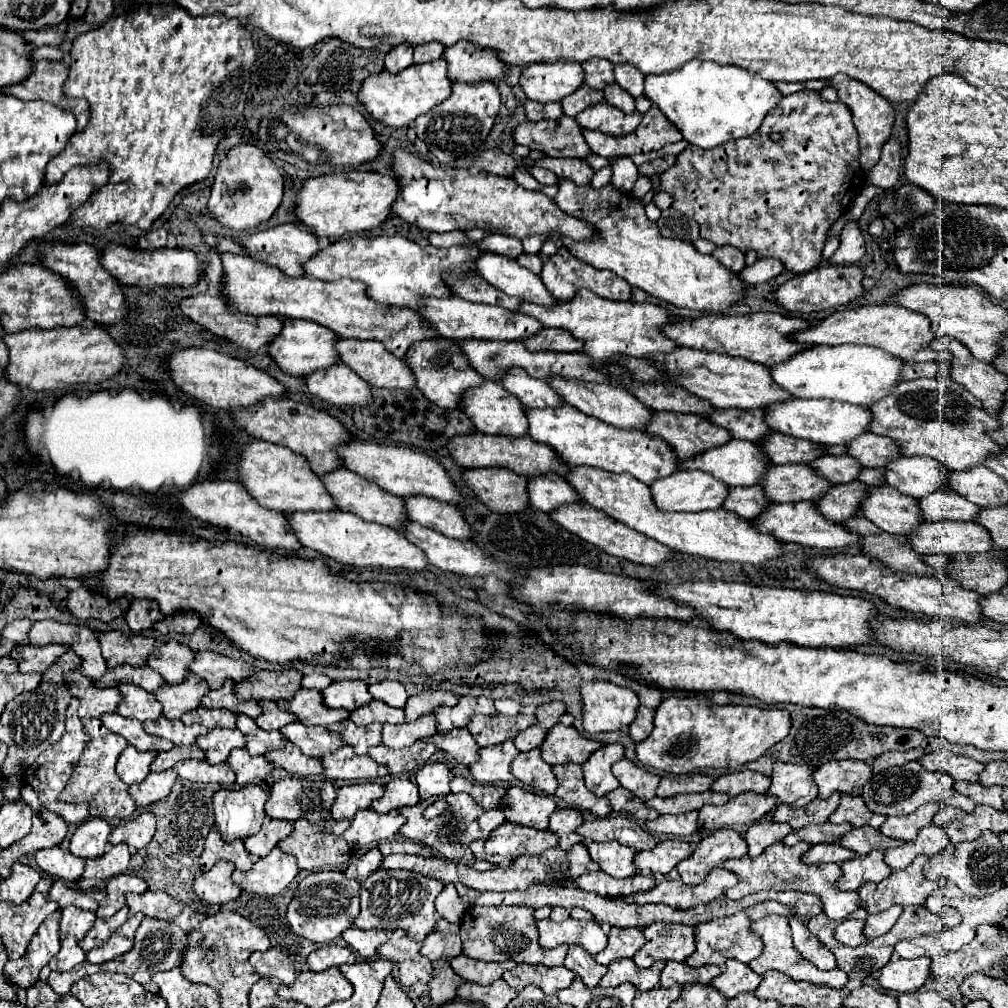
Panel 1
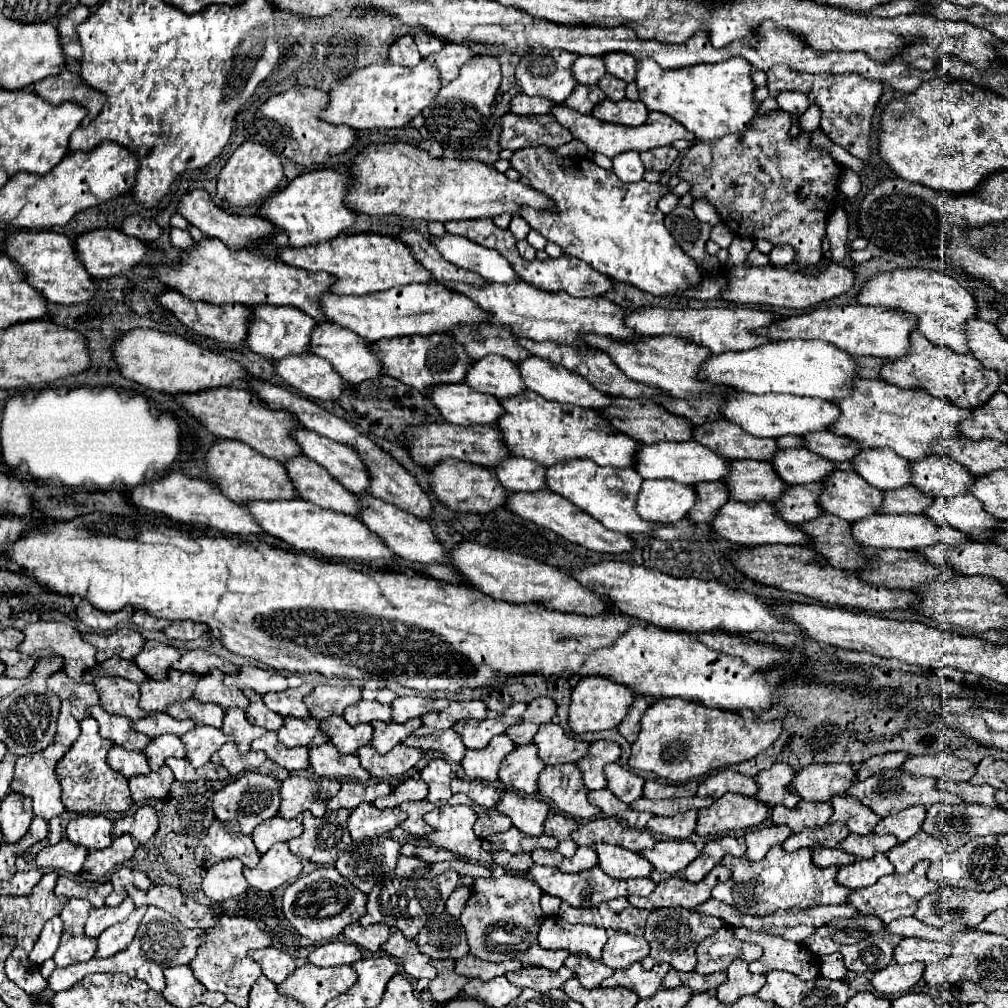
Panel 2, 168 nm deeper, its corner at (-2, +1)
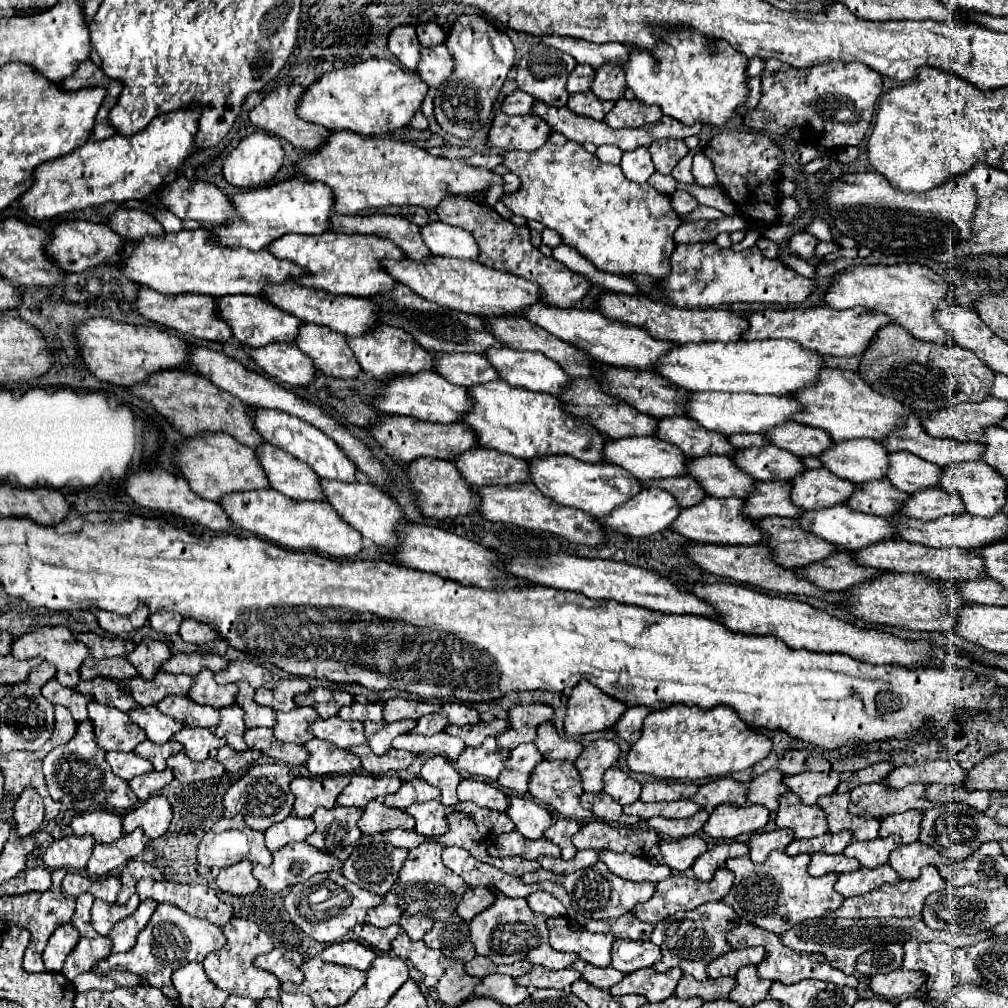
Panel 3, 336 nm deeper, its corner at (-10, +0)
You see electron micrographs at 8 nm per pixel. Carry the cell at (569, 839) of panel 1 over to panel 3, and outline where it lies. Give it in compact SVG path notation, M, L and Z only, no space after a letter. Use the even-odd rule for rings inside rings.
M558 818L546 832L544 838L560 848L560 856L564 860L572 860L576 854L576 848L572 844L572 836L580 830L580 822L570 818Z

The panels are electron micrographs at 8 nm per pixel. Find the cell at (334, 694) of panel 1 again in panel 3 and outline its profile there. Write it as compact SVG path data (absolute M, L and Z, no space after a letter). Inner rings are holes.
M312 688L306 694L294 696L296 706L312 706L320 718L336 716L342 706L350 706L354 700L348 692L342 690L328 690L328 688Z

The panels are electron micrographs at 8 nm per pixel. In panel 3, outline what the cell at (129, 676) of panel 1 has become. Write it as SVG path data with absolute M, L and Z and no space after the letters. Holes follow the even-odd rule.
M108 658L102 662L90 662L90 674L94 676L106 676L112 680L122 680L122 678L134 678L138 676L138 672L134 670L134 666L130 666L130 662L126 658Z

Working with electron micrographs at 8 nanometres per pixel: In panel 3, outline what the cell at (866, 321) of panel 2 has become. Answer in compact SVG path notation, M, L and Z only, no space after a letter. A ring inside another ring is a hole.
M830 306L818 308L792 308L792 310L762 310L752 312L748 318L748 332L742 334L742 340L792 340L806 350L814 350L824 356L860 356L874 338L876 330L890 324L892 320L884 314L874 314L866 308L848 308L834 310Z

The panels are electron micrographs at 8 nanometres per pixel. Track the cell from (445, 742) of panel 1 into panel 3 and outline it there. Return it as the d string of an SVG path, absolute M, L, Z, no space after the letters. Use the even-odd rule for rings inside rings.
M446 732L442 734L434 734L434 736L418 736L418 734L402 734L398 738L394 738L392 748L398 750L408 750L412 754L442 754L448 760L456 760L462 752L462 748L466 748L466 744L462 742L462 738L458 736L450 736Z

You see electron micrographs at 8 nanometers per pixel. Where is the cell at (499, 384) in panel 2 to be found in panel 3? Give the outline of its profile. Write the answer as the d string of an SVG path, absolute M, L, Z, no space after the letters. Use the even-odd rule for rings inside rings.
M438 352L438 370L444 380L456 386L476 386L490 380L498 380L496 370L482 354L448 354Z

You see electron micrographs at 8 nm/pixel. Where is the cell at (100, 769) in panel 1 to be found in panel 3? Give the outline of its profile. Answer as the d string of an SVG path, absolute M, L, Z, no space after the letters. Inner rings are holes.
M88 720L78 722L78 730L70 742L64 746L54 748L44 760L42 770L46 776L46 786L52 796L52 800L60 802L62 808L74 810L74 812L92 812L92 810L128 810L132 808L138 798L130 790L128 782L122 778L116 778L106 762L106 752L98 748L94 728Z

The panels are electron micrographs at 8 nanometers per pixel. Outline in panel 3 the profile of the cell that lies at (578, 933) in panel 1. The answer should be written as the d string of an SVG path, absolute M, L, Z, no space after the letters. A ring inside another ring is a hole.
M566 916L548 918L546 926L550 932L550 946L554 950L576 952L582 960L598 968L610 966L610 950L614 942L612 934L592 934Z

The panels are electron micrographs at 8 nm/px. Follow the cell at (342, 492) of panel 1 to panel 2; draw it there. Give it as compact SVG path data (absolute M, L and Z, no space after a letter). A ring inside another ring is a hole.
M294 457L284 463L284 467L288 469L288 475L302 499L324 509L354 517L358 517L358 513L362 511L360 495L350 493L348 489L344 489L344 485L338 485L338 481L334 481L334 477L330 477L330 473L322 469L322 465L310 461L310 457Z

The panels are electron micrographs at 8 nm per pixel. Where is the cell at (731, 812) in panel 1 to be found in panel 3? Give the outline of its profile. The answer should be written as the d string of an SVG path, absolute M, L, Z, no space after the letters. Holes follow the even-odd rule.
M720 804L712 810L708 822L704 824L704 834L710 838L736 838L738 834L752 834L766 826L770 812L764 806L730 806Z

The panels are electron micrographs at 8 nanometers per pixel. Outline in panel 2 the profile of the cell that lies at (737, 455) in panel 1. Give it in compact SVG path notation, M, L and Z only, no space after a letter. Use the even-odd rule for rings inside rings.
M684 441L684 443L656 443L656 445L642 445L636 471L644 479L674 479L678 483L696 485L702 481L724 481L726 473L730 471L730 459L698 445L698 441Z

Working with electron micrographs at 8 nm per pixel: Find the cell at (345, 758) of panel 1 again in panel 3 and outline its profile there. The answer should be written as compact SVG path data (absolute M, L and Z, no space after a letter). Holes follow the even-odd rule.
M312 738L304 744L308 750L306 768L312 776L330 774L354 774L360 768L360 758L348 750L334 746L332 742Z

